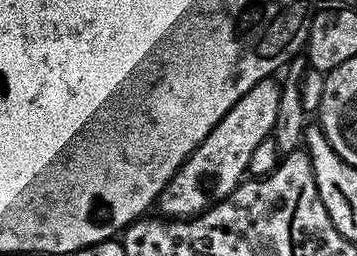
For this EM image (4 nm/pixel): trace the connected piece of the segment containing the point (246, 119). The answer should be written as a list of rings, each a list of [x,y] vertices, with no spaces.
[[[278,80],[259,81],[220,119],[217,127],[205,135],[205,139],[164,187],[159,195],[157,209],[164,218],[186,219],[204,213],[221,199],[225,199],[244,180],[249,158],[252,157],[257,143],[268,140],[274,134],[277,123],[277,103],[281,85]]]

